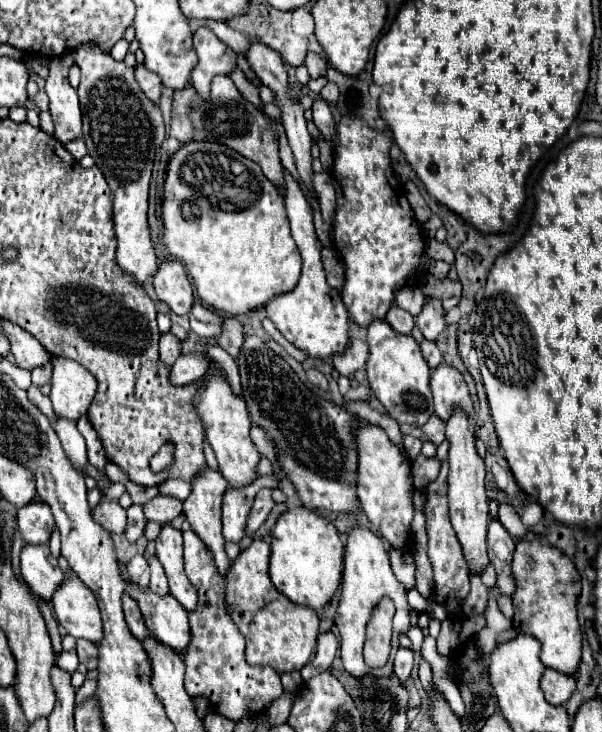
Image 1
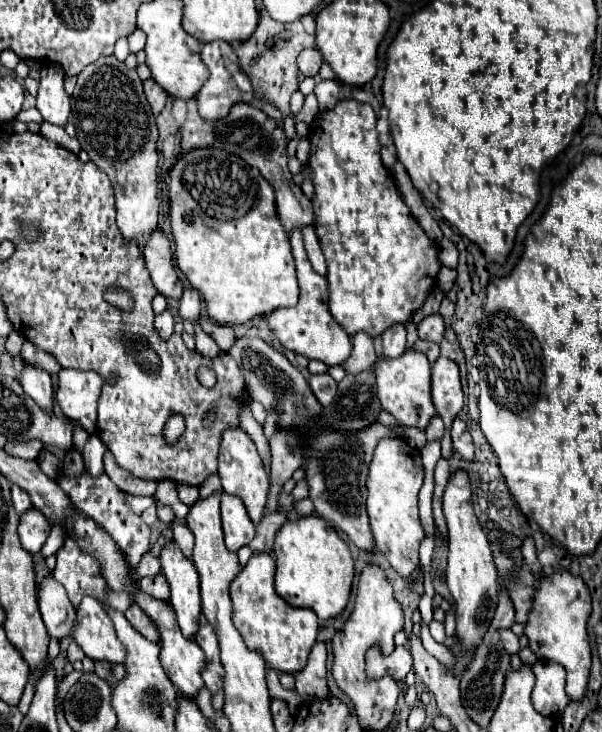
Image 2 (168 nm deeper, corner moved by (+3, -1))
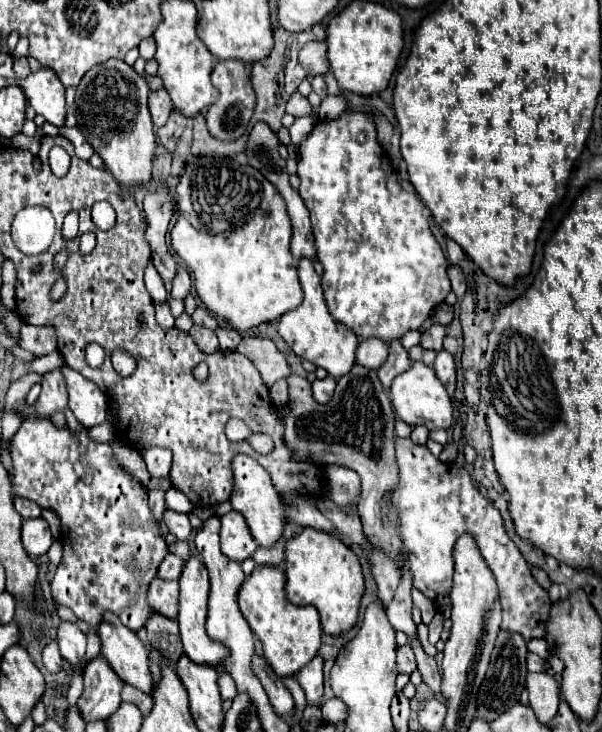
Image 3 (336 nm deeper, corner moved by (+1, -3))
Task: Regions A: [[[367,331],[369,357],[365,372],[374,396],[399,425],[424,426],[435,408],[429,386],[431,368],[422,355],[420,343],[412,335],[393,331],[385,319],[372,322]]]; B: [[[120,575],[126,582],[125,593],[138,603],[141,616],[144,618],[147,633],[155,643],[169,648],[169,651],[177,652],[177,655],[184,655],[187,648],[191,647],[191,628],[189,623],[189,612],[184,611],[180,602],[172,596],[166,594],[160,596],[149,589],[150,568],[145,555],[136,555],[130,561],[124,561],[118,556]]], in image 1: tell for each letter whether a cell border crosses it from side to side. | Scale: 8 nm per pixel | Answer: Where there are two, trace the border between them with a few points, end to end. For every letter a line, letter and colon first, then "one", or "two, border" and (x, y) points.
A: one
B: two, border (127, 561), (126, 571), (129, 577), (141, 588), (148, 589)

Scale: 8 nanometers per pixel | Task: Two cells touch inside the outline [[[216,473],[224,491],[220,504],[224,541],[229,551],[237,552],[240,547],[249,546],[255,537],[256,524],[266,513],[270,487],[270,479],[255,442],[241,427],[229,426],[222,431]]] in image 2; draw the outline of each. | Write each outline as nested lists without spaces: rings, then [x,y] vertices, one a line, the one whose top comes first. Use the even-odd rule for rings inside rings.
[[[229,426],[222,431],[216,473],[221,479],[223,491],[229,496],[238,497],[238,500],[245,504],[246,513],[249,514],[250,520],[254,524],[259,523],[266,513],[270,479],[264,468],[264,461],[256,449],[255,442],[241,427]]]
[[[223,492],[220,504],[220,515],[224,541],[229,551],[237,552],[240,547],[249,546],[256,535],[256,524],[246,513],[245,504],[238,497]]]

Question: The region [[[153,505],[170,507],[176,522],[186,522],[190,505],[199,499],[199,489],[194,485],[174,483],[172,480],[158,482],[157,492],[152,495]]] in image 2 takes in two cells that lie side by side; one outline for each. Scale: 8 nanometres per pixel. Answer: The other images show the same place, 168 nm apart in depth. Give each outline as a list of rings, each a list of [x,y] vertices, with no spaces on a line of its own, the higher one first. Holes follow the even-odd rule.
[[[159,481],[157,492],[152,496],[153,499],[155,499],[153,501],[155,507],[159,507],[159,505],[170,507],[174,513],[176,522],[186,522],[190,506],[185,505],[185,503],[179,499],[174,481]]]
[[[176,483],[176,491],[179,499],[187,506],[193,505],[199,499],[199,489],[194,485]]]

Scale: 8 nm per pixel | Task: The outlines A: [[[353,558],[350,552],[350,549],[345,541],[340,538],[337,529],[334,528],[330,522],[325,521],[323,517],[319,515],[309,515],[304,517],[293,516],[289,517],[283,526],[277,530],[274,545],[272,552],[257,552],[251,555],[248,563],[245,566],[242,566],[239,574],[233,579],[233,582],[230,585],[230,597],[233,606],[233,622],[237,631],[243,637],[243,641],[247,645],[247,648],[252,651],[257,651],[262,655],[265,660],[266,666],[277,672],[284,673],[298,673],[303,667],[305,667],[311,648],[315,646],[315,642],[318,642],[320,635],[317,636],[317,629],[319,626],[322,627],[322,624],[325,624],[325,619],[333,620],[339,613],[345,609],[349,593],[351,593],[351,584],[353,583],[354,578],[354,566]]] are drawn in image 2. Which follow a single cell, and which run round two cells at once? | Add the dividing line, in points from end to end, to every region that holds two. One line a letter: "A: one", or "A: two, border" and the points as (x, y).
A: two, border (271, 552), (275, 563), (273, 575), (274, 590), (294, 607), (311, 609), (321, 624)

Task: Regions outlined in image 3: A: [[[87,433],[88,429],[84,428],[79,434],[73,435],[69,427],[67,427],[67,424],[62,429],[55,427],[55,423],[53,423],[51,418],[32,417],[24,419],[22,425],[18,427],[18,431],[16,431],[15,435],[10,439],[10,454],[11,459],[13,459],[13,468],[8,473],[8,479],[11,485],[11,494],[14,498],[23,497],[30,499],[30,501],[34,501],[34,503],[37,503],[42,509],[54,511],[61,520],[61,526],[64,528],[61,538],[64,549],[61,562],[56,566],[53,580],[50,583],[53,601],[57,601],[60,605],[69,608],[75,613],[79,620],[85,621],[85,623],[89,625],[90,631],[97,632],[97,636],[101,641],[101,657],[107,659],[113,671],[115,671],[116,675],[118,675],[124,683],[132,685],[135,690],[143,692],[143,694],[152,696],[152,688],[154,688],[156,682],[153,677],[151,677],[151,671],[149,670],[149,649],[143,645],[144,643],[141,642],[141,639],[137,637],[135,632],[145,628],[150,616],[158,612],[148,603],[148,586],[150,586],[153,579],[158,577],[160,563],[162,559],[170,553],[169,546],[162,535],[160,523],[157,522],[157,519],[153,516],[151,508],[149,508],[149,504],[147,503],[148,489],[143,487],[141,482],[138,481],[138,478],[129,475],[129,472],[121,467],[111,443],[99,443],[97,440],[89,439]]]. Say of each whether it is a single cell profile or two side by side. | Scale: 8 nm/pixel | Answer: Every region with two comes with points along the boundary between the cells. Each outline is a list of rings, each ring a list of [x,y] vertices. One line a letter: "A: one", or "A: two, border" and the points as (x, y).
A: two, border (96, 631), (102, 616), (110, 611), (124, 626), (134, 632)

